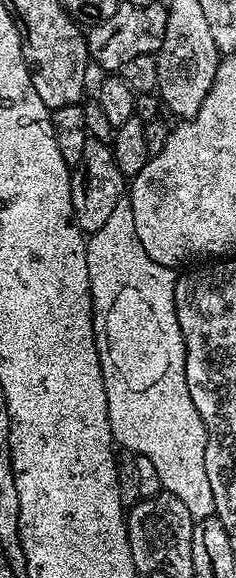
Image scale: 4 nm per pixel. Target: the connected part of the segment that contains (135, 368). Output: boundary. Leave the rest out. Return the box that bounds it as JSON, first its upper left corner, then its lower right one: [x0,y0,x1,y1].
[86,197,214,521]

